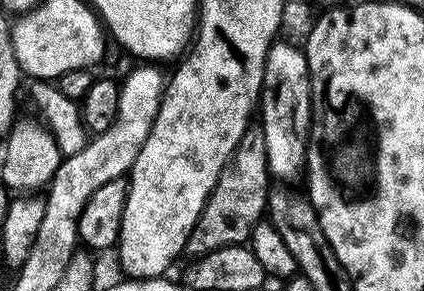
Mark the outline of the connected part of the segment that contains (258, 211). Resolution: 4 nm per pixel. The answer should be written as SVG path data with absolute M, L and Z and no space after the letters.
M250 127L240 139L228 165L221 170L215 189L210 193L199 221L189 234L186 254L200 257L215 249L246 244L268 208L270 190L271 176L266 161L265 138L259 127Z

